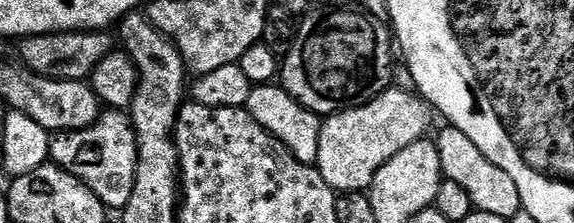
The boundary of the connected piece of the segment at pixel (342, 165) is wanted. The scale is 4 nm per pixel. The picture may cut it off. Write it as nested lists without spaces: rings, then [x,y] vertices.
[[[406,87],[385,89],[367,105],[345,109],[325,118],[320,131],[320,151],[316,168],[339,194],[349,195],[369,190],[372,179],[392,155],[400,155],[404,147],[423,140],[430,129],[432,110],[417,92]]]

